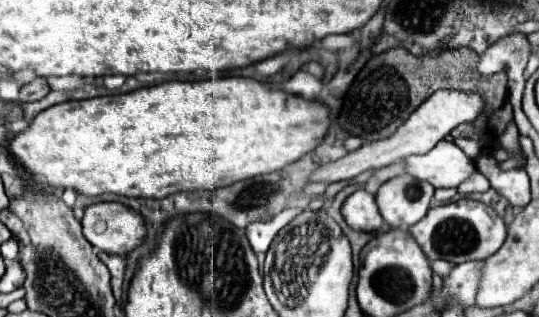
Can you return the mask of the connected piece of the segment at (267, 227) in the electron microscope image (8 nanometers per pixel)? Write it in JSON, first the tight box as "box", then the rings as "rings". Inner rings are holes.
{"box":[246,209,300,253],"rings":[[[284,209],[282,213],[278,213],[276,217],[272,217],[270,221],[254,221],[254,223],[248,223],[246,227],[246,235],[248,235],[248,241],[254,249],[254,253],[266,253],[272,239],[276,237],[276,233],[288,225],[296,215],[300,213],[300,209]]]}

